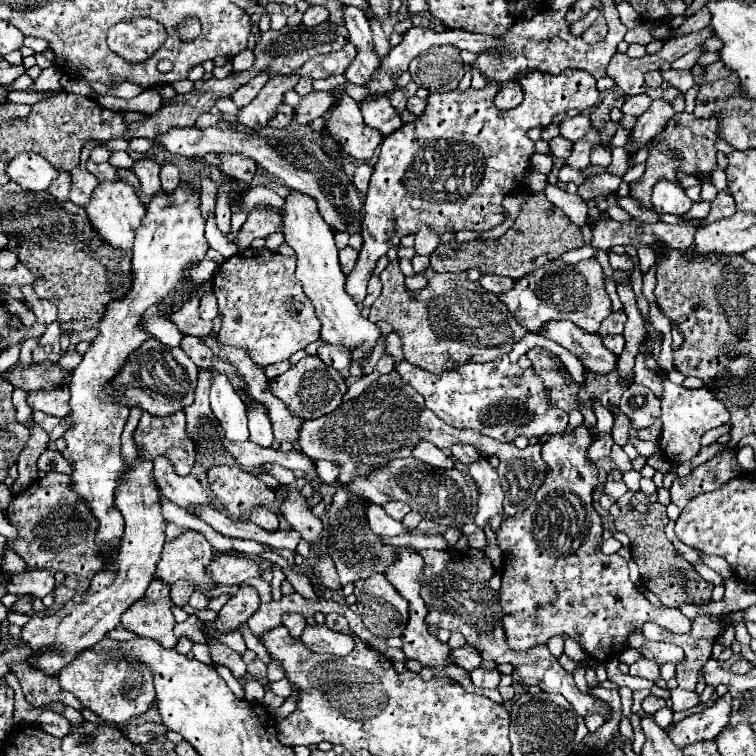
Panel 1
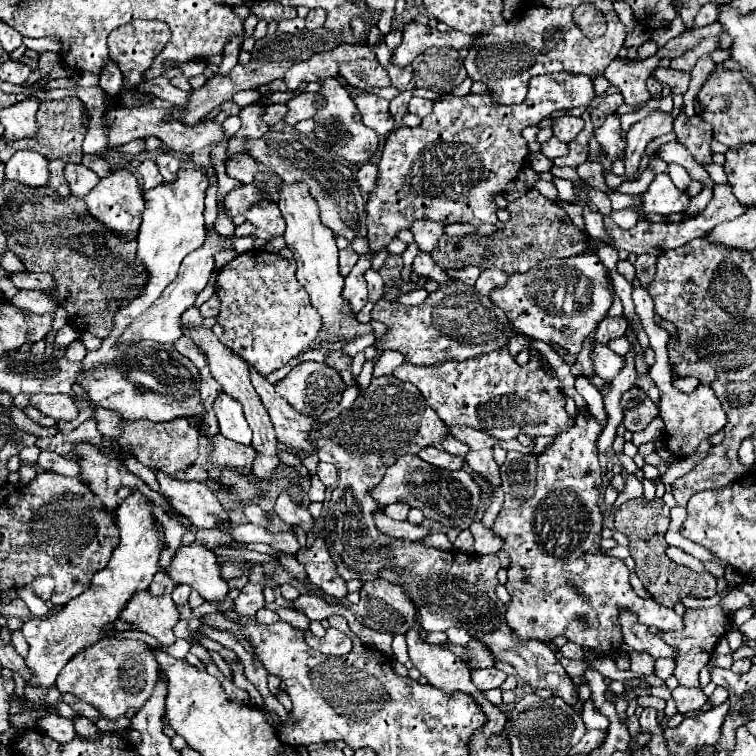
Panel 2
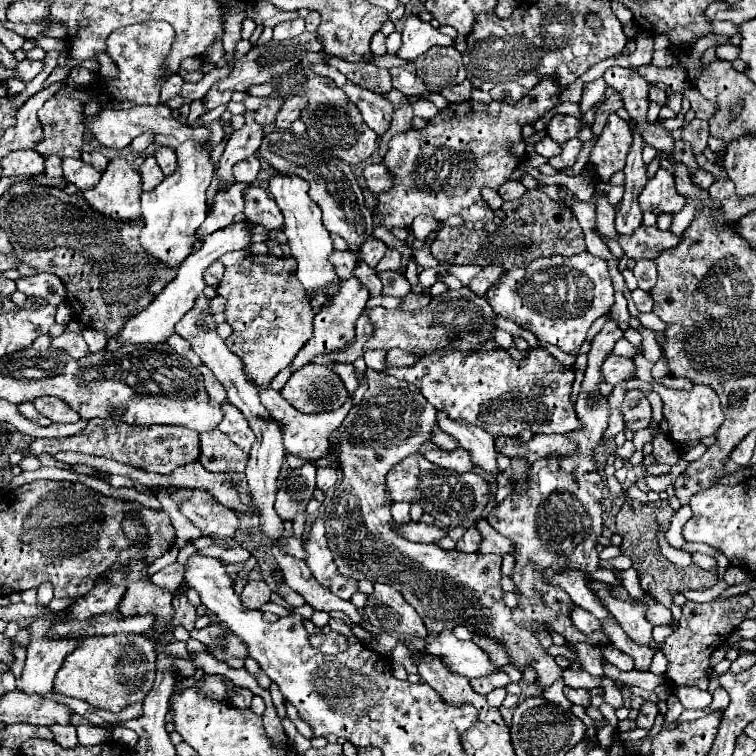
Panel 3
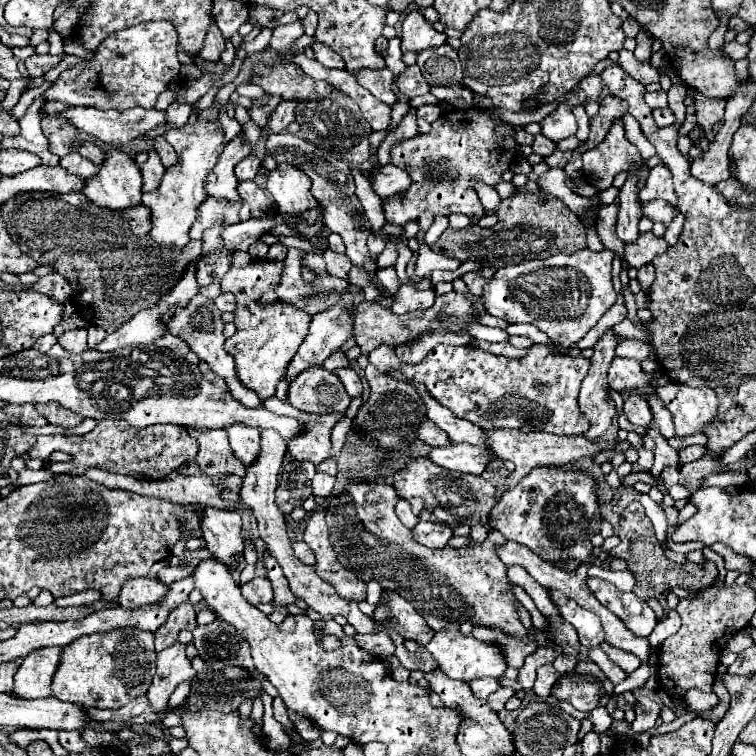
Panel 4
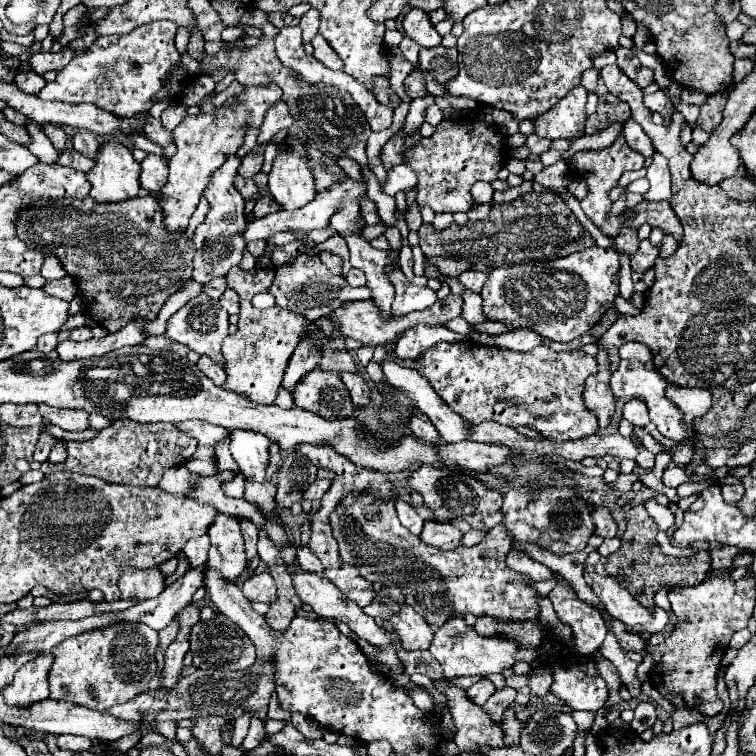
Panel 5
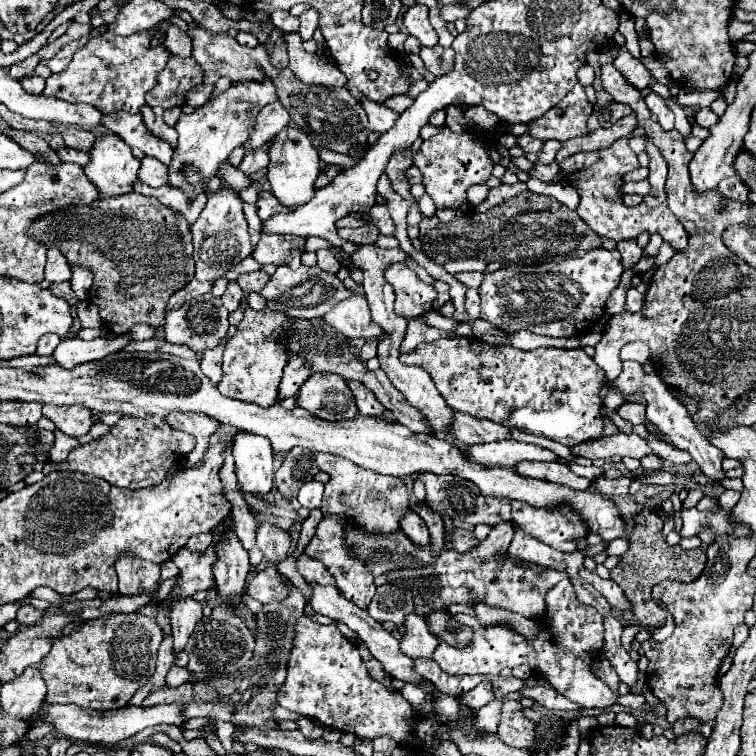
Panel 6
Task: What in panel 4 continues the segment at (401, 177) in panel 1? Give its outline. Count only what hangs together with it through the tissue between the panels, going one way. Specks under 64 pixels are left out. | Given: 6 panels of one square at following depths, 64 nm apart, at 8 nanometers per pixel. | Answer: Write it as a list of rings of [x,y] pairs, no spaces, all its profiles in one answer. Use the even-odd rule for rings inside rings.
[[[472,108],[472,110],[456,110],[456,112],[446,112],[442,114],[434,124],[430,134],[418,134],[416,138],[400,142],[392,150],[392,164],[398,168],[404,168],[412,176],[412,188],[408,188],[404,200],[398,196],[390,196],[384,200],[384,216],[390,224],[404,226],[408,220],[418,218],[422,212],[430,210],[434,214],[456,214],[462,212],[466,216],[484,216],[484,208],[474,192],[474,184],[478,180],[496,186],[502,180],[502,174],[510,168],[514,162],[514,156],[520,154],[520,146],[514,142],[514,130],[510,124],[488,116],[486,110]],[[352,292],[352,296],[344,296],[344,304],[336,304],[336,308],[330,308],[328,312],[316,314],[312,316],[310,322],[310,332],[304,338],[304,342],[300,344],[298,352],[294,354],[294,358],[288,364],[288,372],[286,372],[286,380],[292,382],[300,372],[312,368],[312,366],[320,366],[322,360],[328,356],[328,352],[332,352],[332,348],[340,348],[346,340],[352,338],[352,316],[350,310],[356,308],[356,304],[360,304],[364,300],[364,296],[360,296],[360,292]]]

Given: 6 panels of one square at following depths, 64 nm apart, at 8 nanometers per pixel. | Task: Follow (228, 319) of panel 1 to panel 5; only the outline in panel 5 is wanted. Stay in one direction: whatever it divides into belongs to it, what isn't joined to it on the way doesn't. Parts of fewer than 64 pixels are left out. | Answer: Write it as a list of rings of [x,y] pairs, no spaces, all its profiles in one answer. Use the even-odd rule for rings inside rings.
[[[232,268],[226,274],[228,286],[240,294],[240,320],[236,334],[228,336],[222,342],[224,372],[226,372],[226,382],[222,384],[222,388],[260,404],[272,404],[276,400],[276,394],[280,390],[280,380],[284,376],[284,368],[288,366],[288,360],[294,348],[298,346],[306,324],[302,316],[296,316],[294,312],[288,312],[278,306],[266,310],[252,308],[250,304],[252,296],[266,292],[268,284],[272,284],[272,276],[274,270],[260,270],[260,268],[256,268],[254,272]]]

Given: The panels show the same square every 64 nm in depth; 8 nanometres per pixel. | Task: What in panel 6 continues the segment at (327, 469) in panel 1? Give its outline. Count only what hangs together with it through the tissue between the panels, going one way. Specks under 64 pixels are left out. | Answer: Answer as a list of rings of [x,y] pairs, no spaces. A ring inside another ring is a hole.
[[[312,480],[312,482],[308,482],[306,486],[300,488],[298,500],[304,508],[316,510],[316,508],[322,508],[322,492],[324,492],[324,484]]]

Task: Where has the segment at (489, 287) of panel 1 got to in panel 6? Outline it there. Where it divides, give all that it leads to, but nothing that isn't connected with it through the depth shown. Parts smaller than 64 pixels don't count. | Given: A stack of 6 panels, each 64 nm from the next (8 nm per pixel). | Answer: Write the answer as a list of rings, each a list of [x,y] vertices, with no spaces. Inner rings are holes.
[[[458,272],[458,274],[454,274],[454,278],[458,282],[462,282],[464,286],[468,286],[468,288],[478,288],[482,278],[484,278],[484,274],[478,274],[478,272]]]

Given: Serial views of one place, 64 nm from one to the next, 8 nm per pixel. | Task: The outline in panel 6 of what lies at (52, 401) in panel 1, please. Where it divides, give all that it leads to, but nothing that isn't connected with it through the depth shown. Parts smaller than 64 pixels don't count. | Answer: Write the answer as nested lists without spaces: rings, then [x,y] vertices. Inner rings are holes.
[[[46,404],[44,406],[44,416],[50,418],[58,430],[64,434],[78,438],[90,432],[92,422],[92,412],[84,406],[56,406],[56,404]]]

